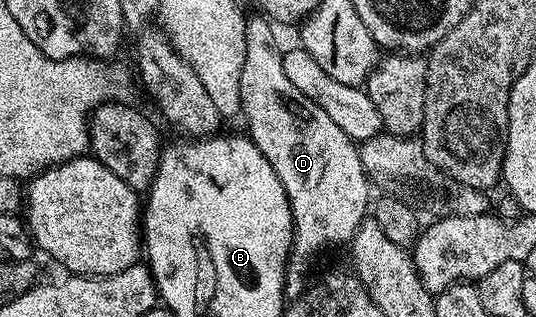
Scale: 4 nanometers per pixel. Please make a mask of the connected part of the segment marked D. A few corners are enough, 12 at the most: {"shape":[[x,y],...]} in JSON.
{"shape":[[246,23],[240,113],[294,220],[285,296],[354,240],[372,181],[358,145]]}

